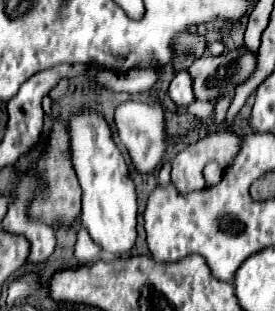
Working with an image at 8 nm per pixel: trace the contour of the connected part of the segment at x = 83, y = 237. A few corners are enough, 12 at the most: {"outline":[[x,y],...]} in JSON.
{"outline":[[85,229],[77,233],[75,259],[79,263],[97,261],[101,247],[93,243]]}

